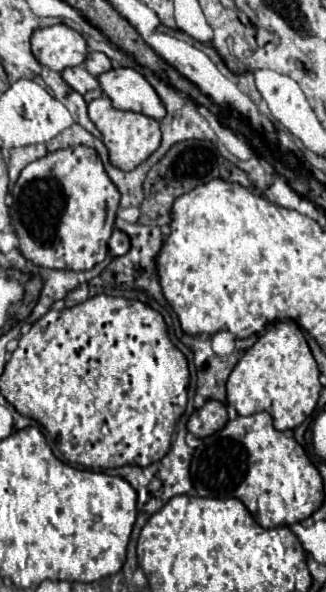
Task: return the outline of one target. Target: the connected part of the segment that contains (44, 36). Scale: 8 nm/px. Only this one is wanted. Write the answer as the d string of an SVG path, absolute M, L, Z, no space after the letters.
M64 24L34 30L30 44L34 58L54 72L62 72L70 66L80 66L88 54L84 38Z

